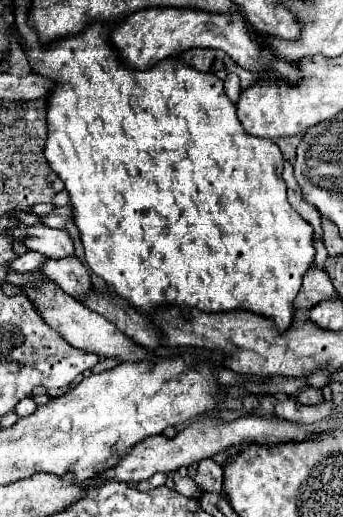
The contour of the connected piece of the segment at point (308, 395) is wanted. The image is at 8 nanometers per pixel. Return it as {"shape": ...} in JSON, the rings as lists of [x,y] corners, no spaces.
{"shape":[[[306,387],[306,389],[302,389],[302,391],[298,393],[298,401],[300,401],[302,405],[318,405],[318,403],[324,401],[324,397],[322,397],[322,391],[320,391],[320,389]]]}

